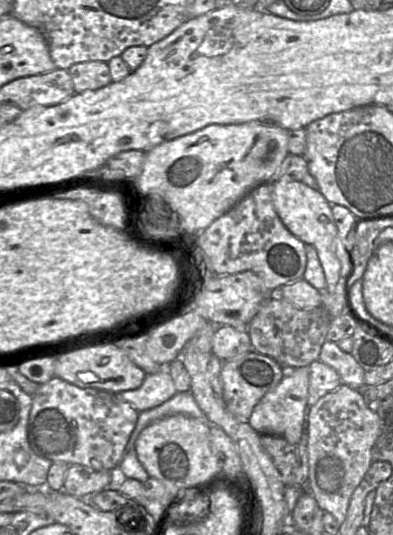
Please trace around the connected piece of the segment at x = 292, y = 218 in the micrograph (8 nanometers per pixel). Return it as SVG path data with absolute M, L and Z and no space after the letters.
M273 180L273 204L285 227L304 244L315 248L325 274L327 289L335 290L340 278L341 265L336 256L337 227L331 204L319 191L301 181Z

